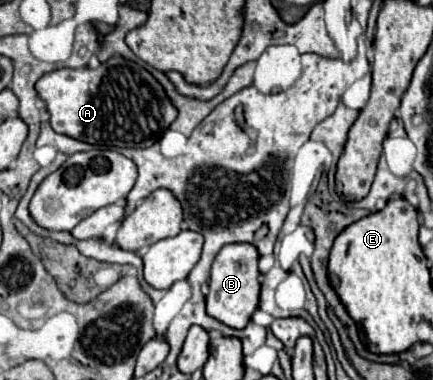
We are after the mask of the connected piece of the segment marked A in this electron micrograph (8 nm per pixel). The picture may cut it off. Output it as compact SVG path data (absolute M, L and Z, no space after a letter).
M120 55L110 57L96 69L56 69L40 77L34 87L38 97L46 103L50 125L56 133L100 147L150 147L158 143L158 137L162 137L162 133L178 115L174 105L170 105L170 99L166 97L162 85L142 65L126 61Z

